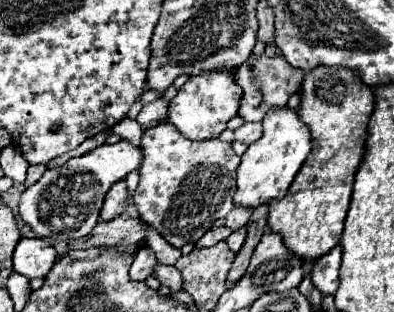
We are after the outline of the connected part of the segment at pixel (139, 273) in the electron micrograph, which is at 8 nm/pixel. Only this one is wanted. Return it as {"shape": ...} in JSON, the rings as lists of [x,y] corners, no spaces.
{"shape":[[[140,250],[134,256],[134,262],[130,266],[130,280],[146,280],[152,272],[152,266],[156,264],[156,256],[152,254],[152,250]]]}

